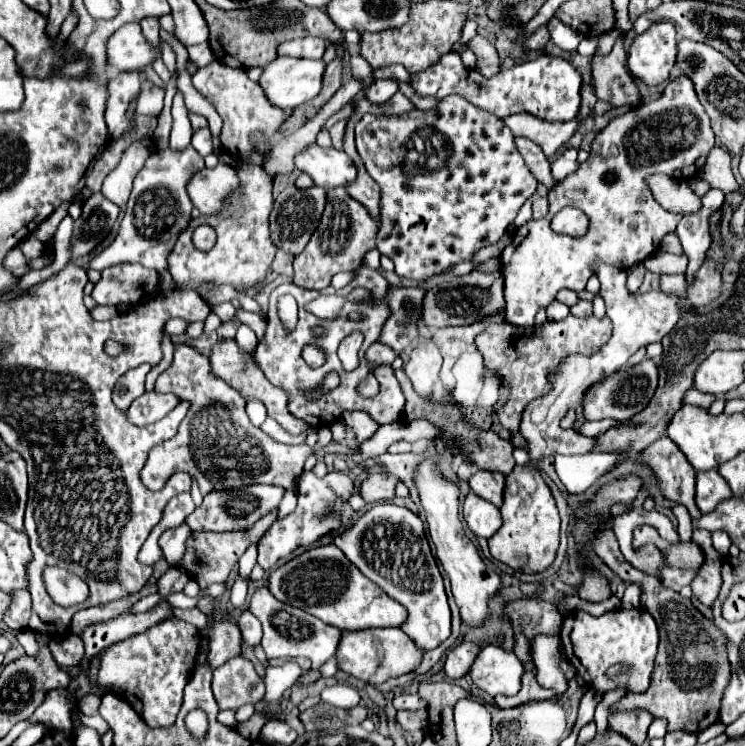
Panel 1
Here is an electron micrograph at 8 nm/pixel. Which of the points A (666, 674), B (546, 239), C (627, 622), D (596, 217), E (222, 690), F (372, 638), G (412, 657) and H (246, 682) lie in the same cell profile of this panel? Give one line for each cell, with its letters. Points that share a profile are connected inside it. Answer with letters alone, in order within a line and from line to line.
A
B D
C
E H
F G

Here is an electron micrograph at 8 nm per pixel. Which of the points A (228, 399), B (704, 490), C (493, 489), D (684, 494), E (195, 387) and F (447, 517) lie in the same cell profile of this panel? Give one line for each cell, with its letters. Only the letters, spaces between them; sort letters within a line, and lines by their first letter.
A E
B
C
D
F

